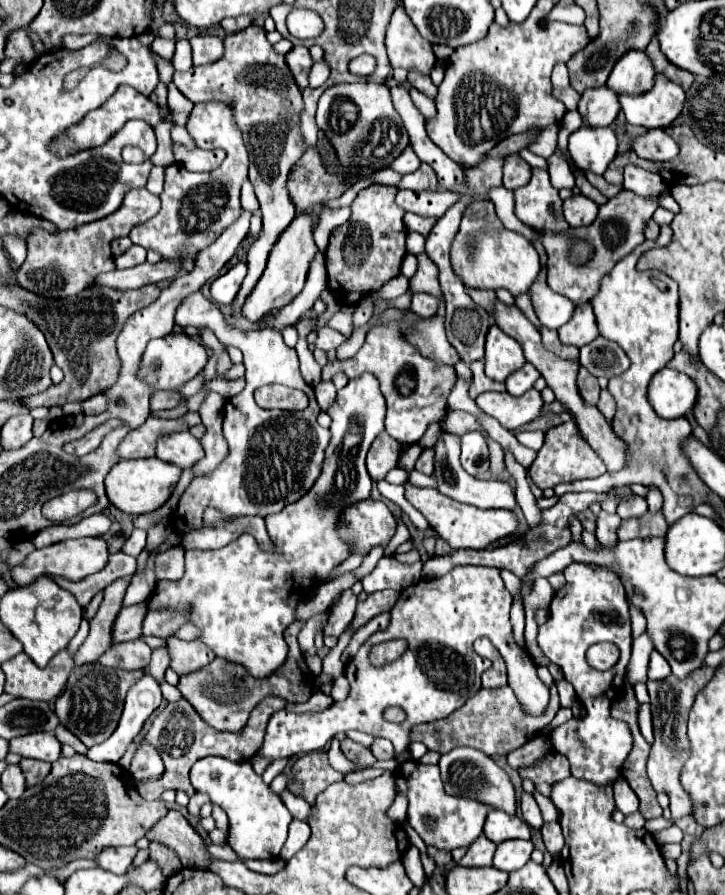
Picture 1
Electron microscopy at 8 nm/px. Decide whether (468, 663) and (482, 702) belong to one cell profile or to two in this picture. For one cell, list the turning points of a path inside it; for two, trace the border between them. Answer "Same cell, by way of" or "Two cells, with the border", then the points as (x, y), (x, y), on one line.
Two cells, with the border (410, 736), (411, 729), (414, 726), (447, 718), (450, 714), (455, 713), (456, 710), (464, 706), (474, 694), (478, 693), (480, 688), (483, 688)

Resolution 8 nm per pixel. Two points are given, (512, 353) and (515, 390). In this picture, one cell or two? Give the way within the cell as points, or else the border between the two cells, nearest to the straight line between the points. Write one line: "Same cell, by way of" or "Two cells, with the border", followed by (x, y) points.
Two cells, with the border (505, 383), (506, 378), (512, 372), (520, 370), (527, 361)

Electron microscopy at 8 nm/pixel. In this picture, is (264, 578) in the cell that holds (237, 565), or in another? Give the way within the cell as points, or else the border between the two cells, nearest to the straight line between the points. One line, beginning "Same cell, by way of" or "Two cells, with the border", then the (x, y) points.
Same cell, by way of (252, 570)

